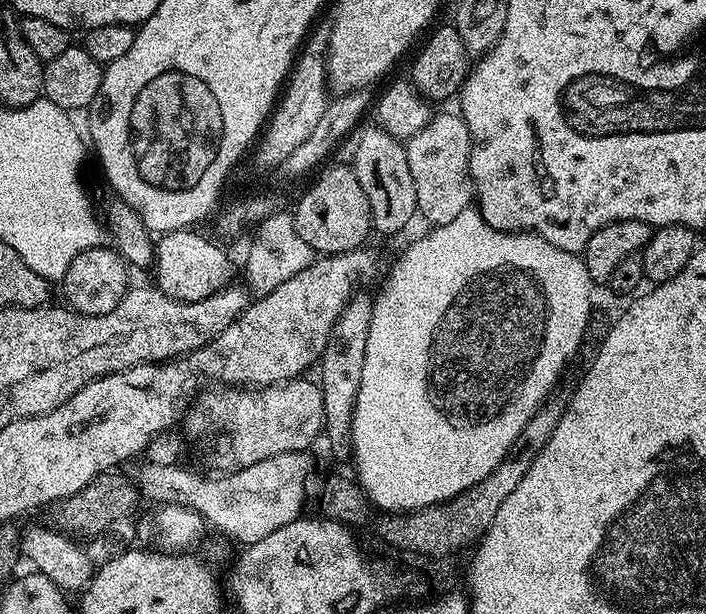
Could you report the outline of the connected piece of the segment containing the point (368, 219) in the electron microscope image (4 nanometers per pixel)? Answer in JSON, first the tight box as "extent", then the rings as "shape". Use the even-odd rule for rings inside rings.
{"extent":[292,162,373,254],"shape":[[[337,162],[332,166],[319,173],[321,176],[301,194],[292,212],[292,225],[296,227],[298,238],[302,238],[302,242],[306,242],[306,246],[310,246],[316,254],[353,252],[373,231],[370,202],[355,176],[354,168]]]}

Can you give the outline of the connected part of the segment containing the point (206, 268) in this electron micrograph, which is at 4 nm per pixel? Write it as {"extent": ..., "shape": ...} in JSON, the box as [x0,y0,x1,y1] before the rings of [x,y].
{"extent":[155,230,233,302],"shape":[[[196,230],[163,233],[155,241],[155,287],[172,300],[198,302],[210,298],[233,283],[232,264],[228,256],[212,240],[199,236]]]}

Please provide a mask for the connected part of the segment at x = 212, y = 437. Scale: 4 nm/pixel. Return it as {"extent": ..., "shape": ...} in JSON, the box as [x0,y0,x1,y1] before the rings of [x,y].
{"extent":[183,379,324,474],"shape":[[[308,379],[286,380],[265,388],[212,386],[216,388],[201,391],[183,413],[183,435],[196,440],[224,474],[252,466],[271,455],[307,452],[316,439],[321,439],[324,427],[323,390],[315,379]]]}

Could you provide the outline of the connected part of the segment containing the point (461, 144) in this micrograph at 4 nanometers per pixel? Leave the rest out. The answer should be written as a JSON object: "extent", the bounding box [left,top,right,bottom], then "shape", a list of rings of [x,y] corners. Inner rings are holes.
{"extent":[406,111,474,225],"shape":[[[455,111],[433,115],[432,120],[406,141],[410,175],[417,190],[417,213],[429,220],[429,225],[454,222],[462,210],[474,200],[470,174],[472,139],[463,116]]]}

